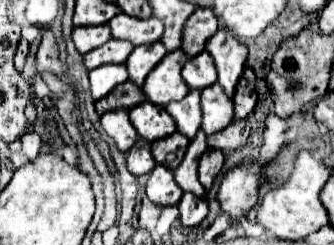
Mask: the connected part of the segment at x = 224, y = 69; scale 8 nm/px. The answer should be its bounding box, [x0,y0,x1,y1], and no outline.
[206,31,248,97]

